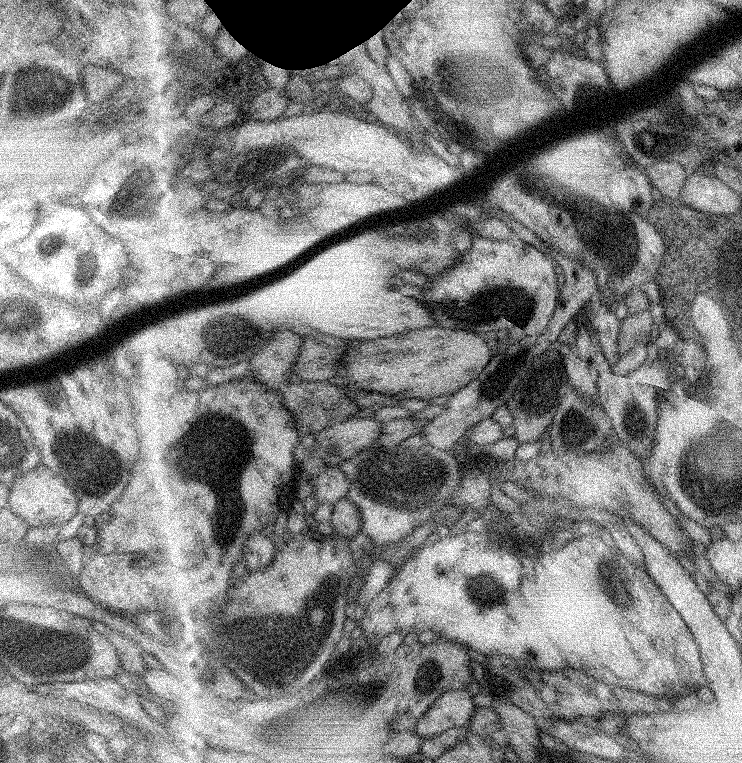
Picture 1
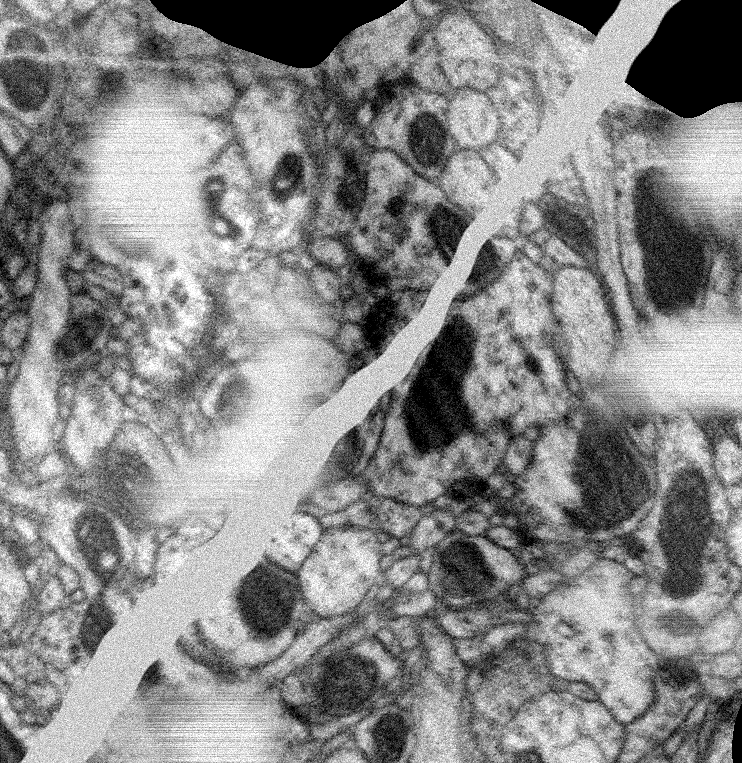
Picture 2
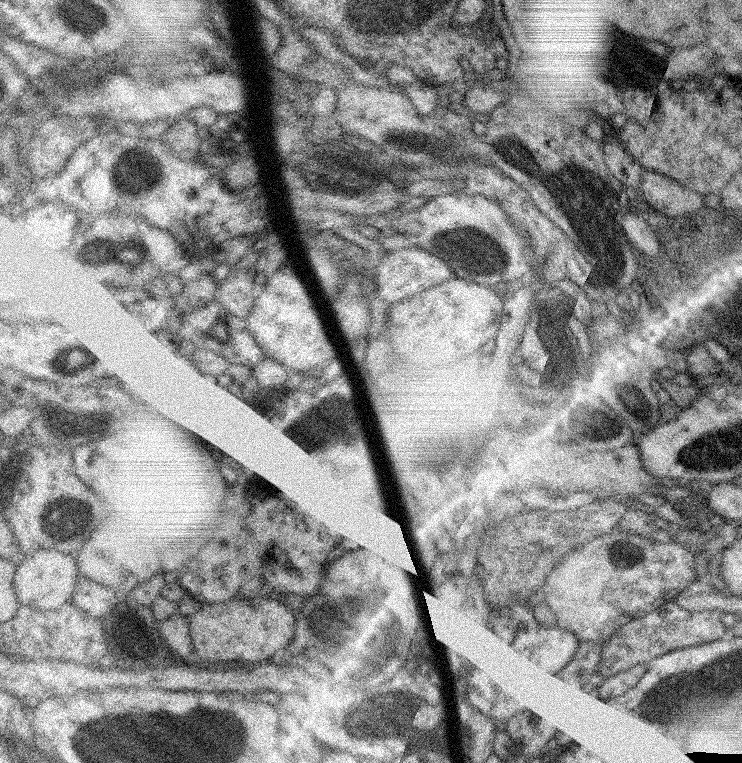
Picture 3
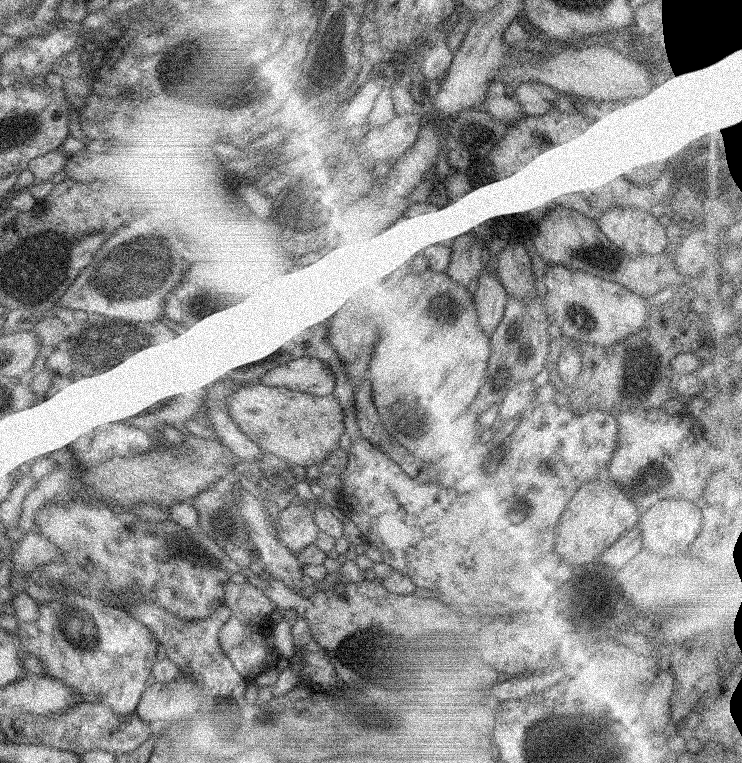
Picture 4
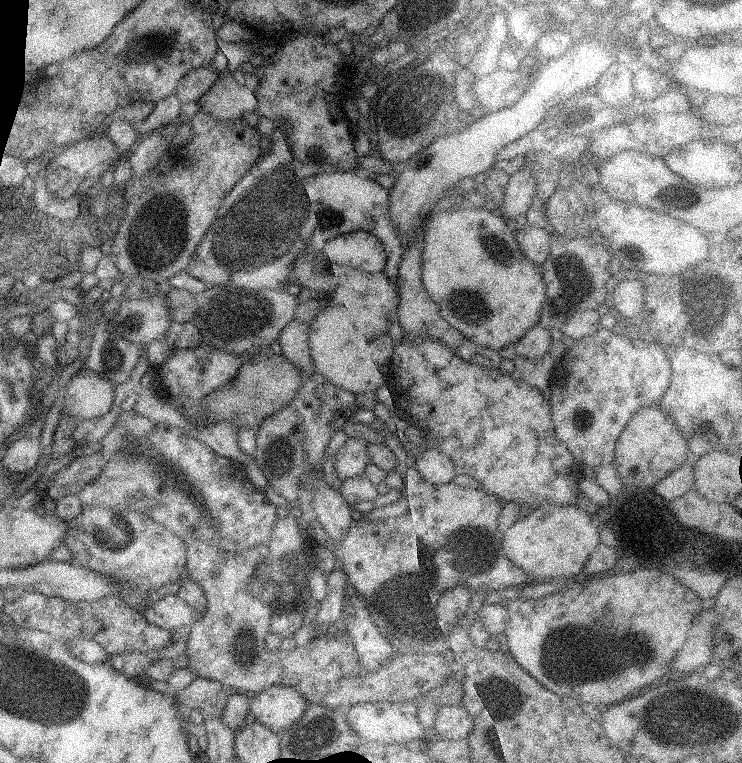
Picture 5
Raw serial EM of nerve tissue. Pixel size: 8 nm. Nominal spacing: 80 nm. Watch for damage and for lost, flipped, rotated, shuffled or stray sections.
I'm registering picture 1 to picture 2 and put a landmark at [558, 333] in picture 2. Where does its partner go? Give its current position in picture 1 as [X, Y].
[145, 555]

